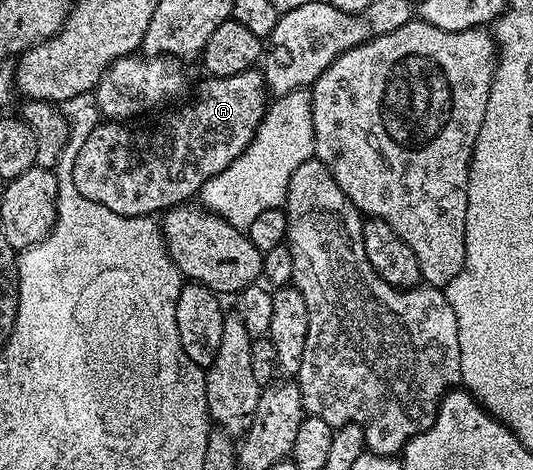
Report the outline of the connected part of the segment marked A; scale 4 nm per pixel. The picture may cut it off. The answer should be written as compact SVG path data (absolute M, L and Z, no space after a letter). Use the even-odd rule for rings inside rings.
M251 68L233 76L214 76L204 78L193 100L185 99L177 112L168 112L153 128L131 128L128 122L101 122L82 142L78 154L72 159L74 186L82 198L114 210L123 216L150 216L163 214L169 208L191 201L200 188L214 174L222 174L238 154L250 146L256 137L264 113L268 110L270 93L264 82L263 71Z

